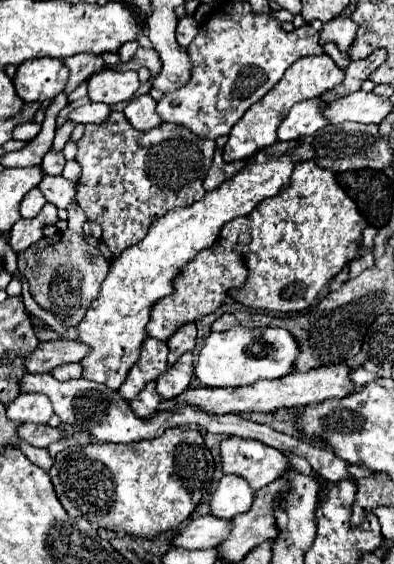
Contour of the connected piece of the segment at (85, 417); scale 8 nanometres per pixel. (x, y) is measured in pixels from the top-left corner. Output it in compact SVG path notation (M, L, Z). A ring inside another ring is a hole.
M25 374L19 382L21 392L41 392L45 396L49 396L55 414L61 418L61 422L67 422L75 428L81 428L85 432L91 434L93 442L137 442L137 440L145 440L145 438L157 438L161 436L167 428L173 426L203 426L207 432L211 434L229 434L229 436L241 436L241 438L253 438L259 440L271 448L277 450L289 450L297 456L303 456L317 474L321 474L325 480L329 482L337 482L341 478L349 478L355 480L347 468L345 468L345 460L337 458L337 454L333 454L327 448L317 448L311 442L305 440L297 440L291 438L287 434L275 432L271 426L265 424L255 424L251 420L245 420L241 416L235 414L227 414L227 416L213 416L213 414L205 414L201 410L195 410L191 406L183 406L177 408L173 412L159 412L153 418L137 418L135 412L129 408L129 404L119 396L119 392L109 390L105 384L97 384L97 382L89 382L89 380L67 380L67 382L59 382L55 380L51 374Z

